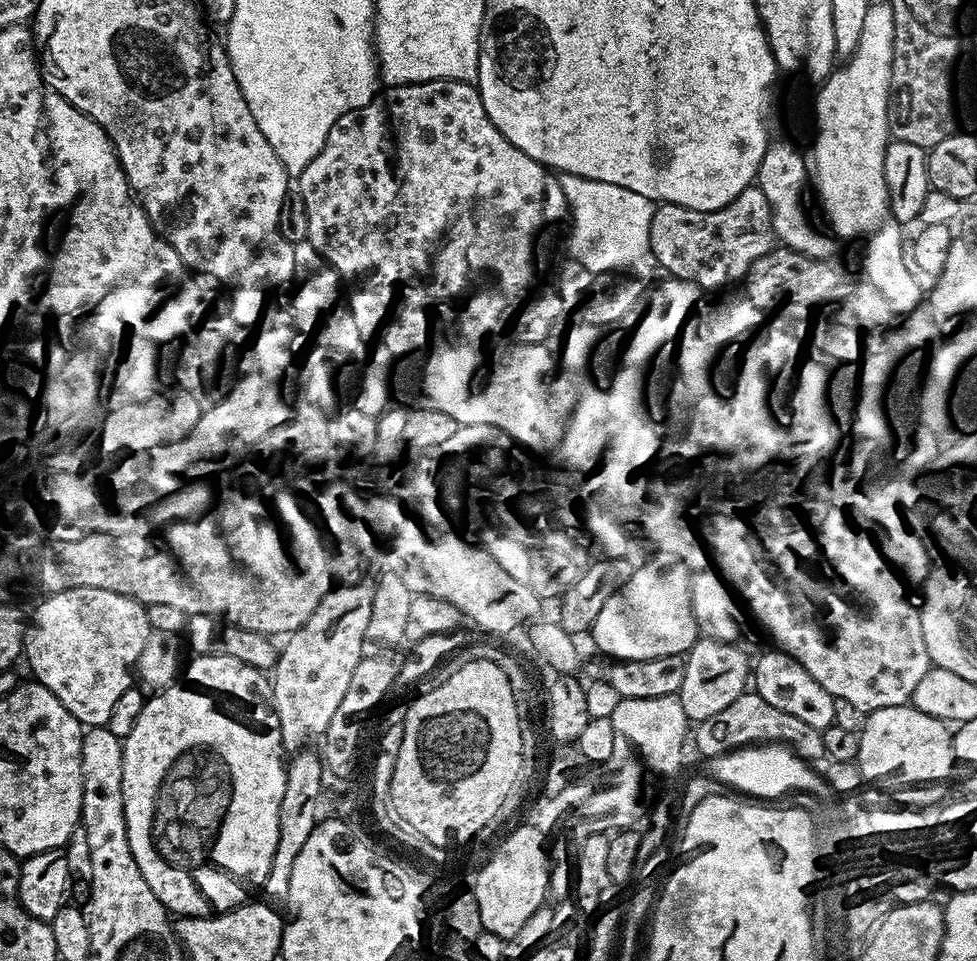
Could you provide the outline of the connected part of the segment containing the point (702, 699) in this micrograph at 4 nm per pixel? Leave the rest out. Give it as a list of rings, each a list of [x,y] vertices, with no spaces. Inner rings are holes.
[[[697,639],[696,645],[686,653],[684,677],[678,693],[682,710],[686,710],[689,721],[699,722],[726,710],[734,698],[738,698],[750,684],[750,656],[743,647],[727,644],[721,640]]]

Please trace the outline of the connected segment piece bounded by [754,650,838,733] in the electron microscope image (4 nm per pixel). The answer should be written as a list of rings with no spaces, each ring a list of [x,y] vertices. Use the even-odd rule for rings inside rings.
[[[779,650],[764,652],[754,660],[754,690],[770,706],[775,706],[778,710],[783,710],[786,714],[794,714],[794,718],[806,722],[806,726],[814,726],[814,730],[821,733],[828,727],[835,725],[836,707],[838,701],[835,696],[831,696],[814,678],[810,678],[808,671],[794,659],[790,653]]]

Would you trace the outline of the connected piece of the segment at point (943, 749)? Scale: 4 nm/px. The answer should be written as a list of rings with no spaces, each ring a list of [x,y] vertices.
[[[911,703],[879,708],[867,713],[863,720],[864,729],[858,732],[860,745],[854,761],[861,777],[881,788],[886,795],[893,796],[897,805],[913,804],[916,808],[939,805],[956,764],[952,749],[953,729],[945,721],[922,714],[922,710]]]

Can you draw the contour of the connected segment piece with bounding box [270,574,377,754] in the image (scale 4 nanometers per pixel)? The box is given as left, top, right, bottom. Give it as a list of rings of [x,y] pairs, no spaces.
[[[368,574],[357,584],[333,587],[332,591],[326,594],[326,598],[318,602],[318,610],[314,610],[314,614],[306,618],[301,628],[283,641],[285,644],[280,648],[280,657],[270,673],[270,695],[274,710],[278,714],[278,726],[285,753],[291,754],[309,747],[317,738],[323,737],[326,726],[330,726],[330,718],[334,718],[334,710],[338,710],[350,686],[350,677],[354,670],[358,670],[358,662],[365,657],[364,639],[366,626],[370,623],[370,605],[374,602],[376,581],[375,575]]]

